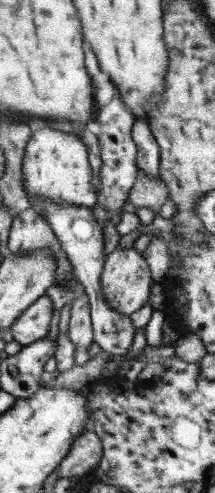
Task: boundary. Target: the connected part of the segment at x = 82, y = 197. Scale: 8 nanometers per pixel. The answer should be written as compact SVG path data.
M43 119L43 122L43 127L35 129L24 156L24 182L28 194L85 208L95 206L100 200L93 190L93 168L89 164L89 152L85 142L75 133L63 133L53 129L49 119Z

